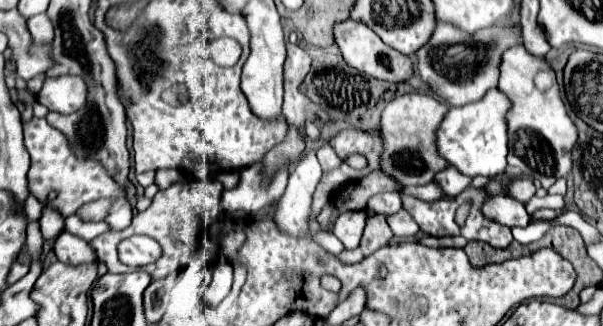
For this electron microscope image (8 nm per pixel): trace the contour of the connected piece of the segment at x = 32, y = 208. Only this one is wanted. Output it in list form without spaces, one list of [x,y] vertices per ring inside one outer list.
[[[29,195],[29,199],[25,201],[25,213],[27,213],[29,222],[37,221],[41,218],[41,203],[33,195]]]

